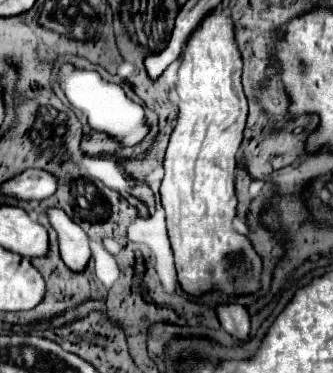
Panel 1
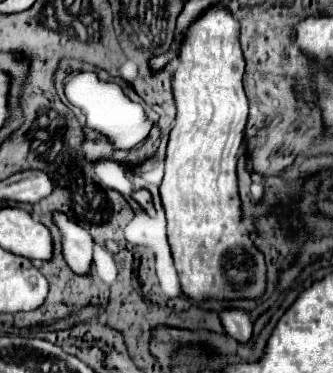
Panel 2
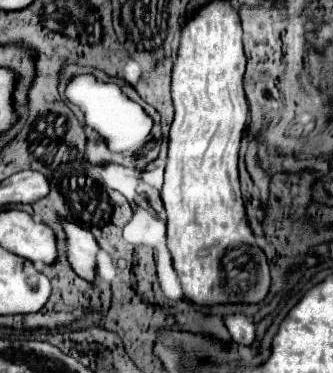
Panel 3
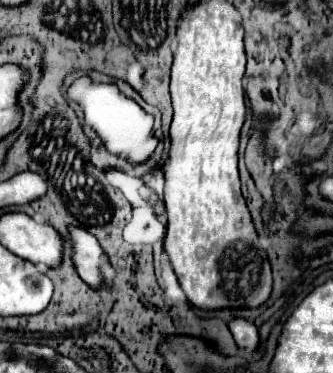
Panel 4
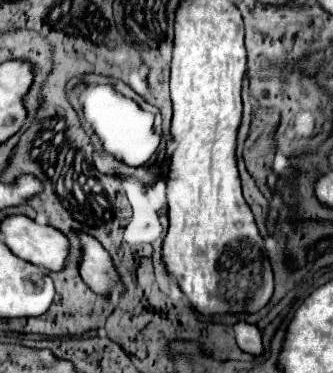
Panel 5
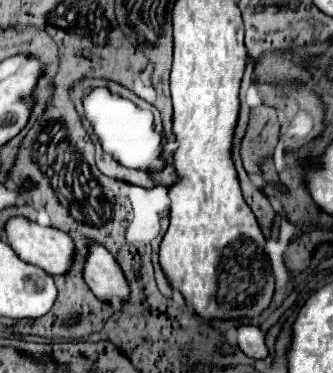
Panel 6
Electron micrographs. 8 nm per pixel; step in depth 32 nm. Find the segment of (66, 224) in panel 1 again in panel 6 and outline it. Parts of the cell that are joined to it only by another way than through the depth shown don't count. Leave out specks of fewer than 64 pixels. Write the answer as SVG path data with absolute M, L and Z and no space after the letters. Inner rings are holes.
M98 242L88 244L88 256L84 262L84 282L104 302L126 300L128 286L116 260Z

